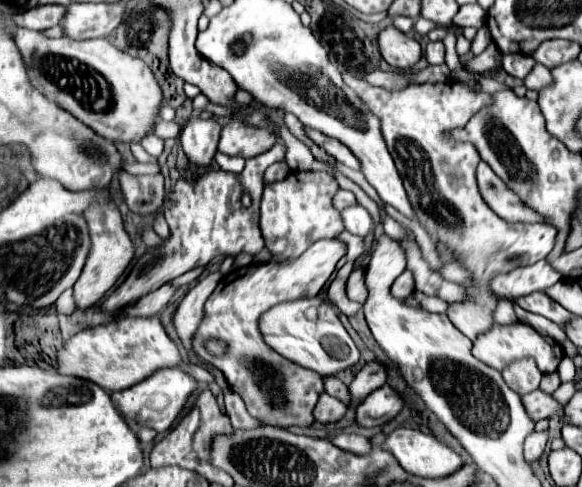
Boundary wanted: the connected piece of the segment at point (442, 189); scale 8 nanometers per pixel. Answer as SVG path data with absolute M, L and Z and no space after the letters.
M344 73L344 81L362 97L368 109L380 117L382 135L420 225L436 243L442 241L442 245L452 253L458 253L458 263L472 273L474 283L466 287L466 293L470 293L474 301L450 305L446 315L474 341L494 325L492 313L498 297L490 289L490 277L494 273L508 273L516 267L534 265L552 251L556 239L556 229L546 223L508 223L500 219L486 205L476 185L476 165L480 161L478 151L472 145L446 139L446 131L464 127L478 109L492 105L492 95L476 91L456 79L410 85L402 91L372 87L364 79L354 79L350 73Z

